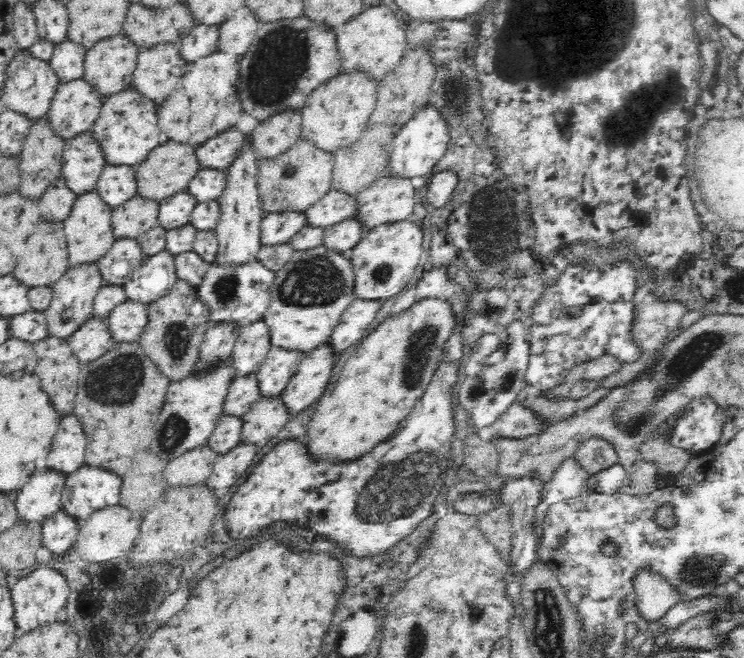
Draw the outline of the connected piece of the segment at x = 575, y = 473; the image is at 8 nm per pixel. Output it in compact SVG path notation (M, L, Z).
M572 457L567 458L556 469L556 472L553 472L552 480L549 481L545 490L545 497L542 497L542 505L549 506L581 496L584 482L589 475L578 466Z

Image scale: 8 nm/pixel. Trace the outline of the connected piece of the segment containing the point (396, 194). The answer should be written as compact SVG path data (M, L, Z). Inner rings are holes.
M384 177L354 196L356 221L364 232L385 224L406 221L414 212L414 187L410 179Z

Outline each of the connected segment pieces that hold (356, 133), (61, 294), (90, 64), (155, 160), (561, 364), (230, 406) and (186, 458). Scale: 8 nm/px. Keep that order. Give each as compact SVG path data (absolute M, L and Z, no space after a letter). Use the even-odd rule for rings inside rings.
M360 74L339 75L329 80L312 92L301 108L301 138L321 151L332 153L355 143L362 136L374 110L376 94L377 83Z
M96 263L86 264L80 268L68 268L64 276L50 286L53 293L52 302L50 307L43 311L48 338L66 341L74 332L84 326L84 323L93 317L93 303L103 286Z
M124 34L100 41L94 48L85 51L83 60L84 80L102 99L131 88L131 79L136 68L140 48L130 42Z
M185 144L158 146L156 150L152 150L148 154L148 160L144 159L142 164L136 166L137 196L159 203L175 194L186 192L188 182L195 174L198 174L200 169L201 166L196 158L194 147Z
M622 258L622 260L618 260L618 262L610 264L610 266L586 264L586 262L580 262L580 260L570 262L568 268L564 268L564 270L560 272L560 276L556 278L556 282L554 282L552 286L546 286L546 288L542 290L540 298L538 298L538 300L534 302L534 306L532 306L532 326L530 326L530 334L532 334L532 340L530 340L530 342L532 342L532 344L529 348L529 362L524 374L526 386L533 386L537 393L552 394L560 390L572 368L583 365L580 364L580 362L592 362L606 355L616 359L620 364L630 364L640 360L644 354L644 350L636 343L636 338L634 337L634 321L637 313L636 304L638 304L639 301L636 296L640 295L636 292L636 284L638 284L638 272L636 272L636 266L634 266L634 262L632 262L630 258Z
M255 374L239 379L234 378L224 399L223 412L226 416L240 419L250 411L255 402L262 398Z
M204 445L173 458L166 463L163 470L163 480L170 486L204 485L212 474L217 454Z

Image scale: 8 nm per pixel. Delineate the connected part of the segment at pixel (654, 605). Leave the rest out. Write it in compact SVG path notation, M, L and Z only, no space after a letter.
M646 571L634 579L639 611L651 620L658 620L666 610L678 602L678 595L672 585L662 581L658 575Z

